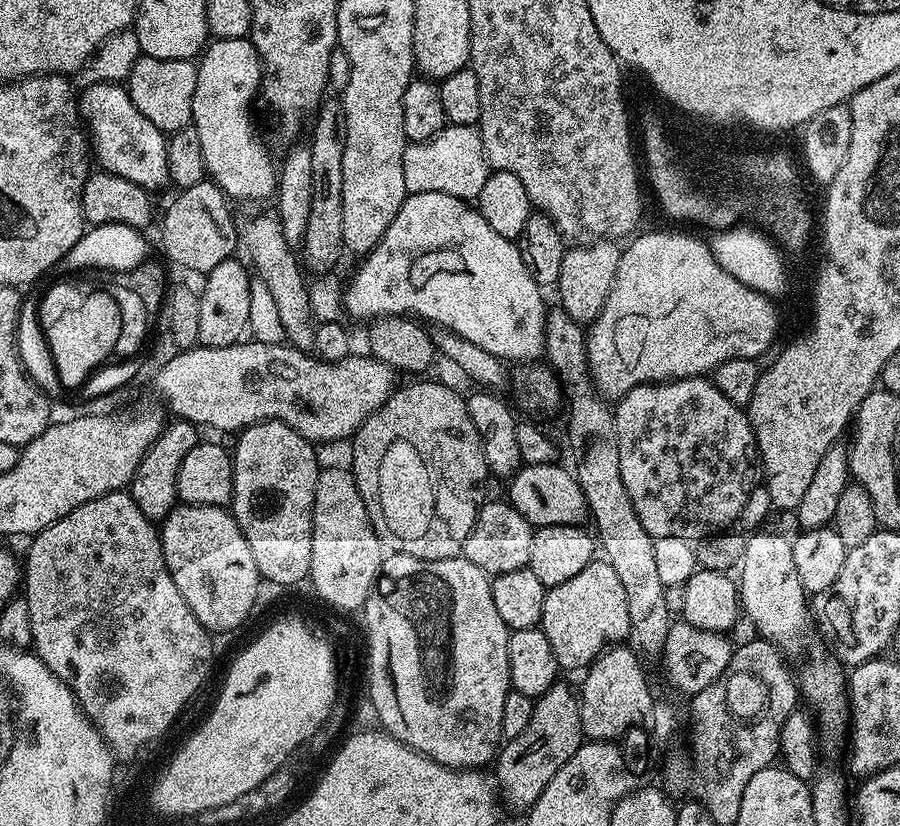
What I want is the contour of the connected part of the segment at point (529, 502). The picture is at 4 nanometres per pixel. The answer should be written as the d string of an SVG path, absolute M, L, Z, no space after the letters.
M559 463L543 464L534 466L524 464L518 471L512 473L508 488L507 503L511 504L526 522L530 522L533 529L545 528L546 526L577 526L583 525L589 519L590 513L588 503L580 489L580 483L576 481L575 475Z

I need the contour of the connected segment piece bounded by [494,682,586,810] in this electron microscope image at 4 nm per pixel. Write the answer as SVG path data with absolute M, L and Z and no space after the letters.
M563 682L552 684L541 696L535 697L534 714L530 714L526 730L522 730L518 738L507 741L494 761L494 780L502 793L503 803L513 804L521 810L531 808L542 790L550 786L550 778L554 778L554 774L570 762L585 740L577 693L573 689L571 692Z

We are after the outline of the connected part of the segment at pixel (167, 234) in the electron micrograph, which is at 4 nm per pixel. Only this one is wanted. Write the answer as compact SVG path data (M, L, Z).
M206 178L189 188L179 189L175 193L172 205L164 212L164 221L160 224L160 244L164 247L164 252L168 255L169 265L177 264L180 268L185 268L188 272L200 272L207 274L218 266L218 262L226 262L233 259L235 248L238 248L238 222L232 218L232 212L228 209L230 205L229 197L216 185L211 178Z

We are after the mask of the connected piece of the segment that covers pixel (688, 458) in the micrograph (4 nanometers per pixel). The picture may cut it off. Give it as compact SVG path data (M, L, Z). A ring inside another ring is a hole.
M689 378L687 380L669 380L662 384L643 384L634 386L614 404L616 418L616 441L618 442L618 470L622 478L622 486L630 496L634 506L634 514L638 514L638 522L654 538L682 538L693 542L703 542L717 534L723 533L727 524L732 524L740 516L740 511L748 504L748 495L752 487L758 484L758 453L756 451L756 436L748 421L748 413L743 407L728 398L716 388L715 383L708 378Z

